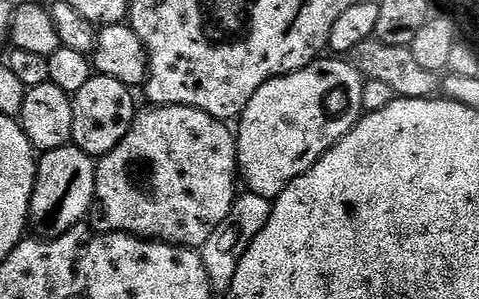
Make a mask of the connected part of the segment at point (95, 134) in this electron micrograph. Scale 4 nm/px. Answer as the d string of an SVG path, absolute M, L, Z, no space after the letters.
M91 75L87 85L73 95L73 124L71 143L88 156L98 160L112 151L131 128L136 115L133 92L129 85L114 78Z

